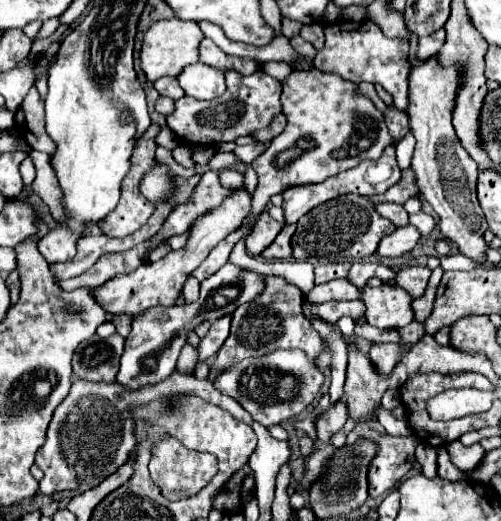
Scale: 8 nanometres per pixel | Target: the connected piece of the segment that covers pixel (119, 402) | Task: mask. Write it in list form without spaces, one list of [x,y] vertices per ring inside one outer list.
[[[171,373],[165,381],[151,385],[143,391],[129,391],[117,383],[89,383],[81,379],[73,381],[69,395],[61,401],[61,405],[57,405],[53,419],[49,423],[47,441],[35,457],[35,463],[45,473],[45,477],[39,481],[39,493],[51,495],[55,491],[65,489],[93,489],[127,461],[127,455],[133,449],[137,407],[149,405],[151,401],[157,401],[161,397],[169,397],[171,393],[193,391],[199,395],[201,387],[201,379],[181,373]]]

